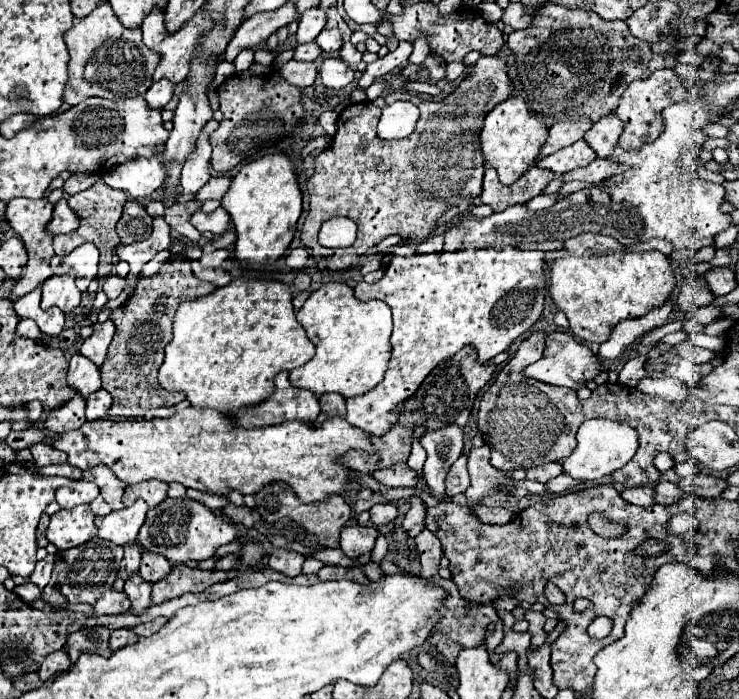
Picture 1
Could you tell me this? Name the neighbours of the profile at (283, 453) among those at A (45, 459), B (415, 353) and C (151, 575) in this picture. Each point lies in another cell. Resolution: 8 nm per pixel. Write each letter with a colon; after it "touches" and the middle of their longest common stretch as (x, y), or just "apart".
A: touches (59, 450)
B: touches (356, 425)
C: apart

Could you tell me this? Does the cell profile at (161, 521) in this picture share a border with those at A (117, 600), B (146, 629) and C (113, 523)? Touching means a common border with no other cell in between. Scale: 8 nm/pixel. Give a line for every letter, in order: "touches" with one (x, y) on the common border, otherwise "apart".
A: apart
B: apart
C: touches (141, 525)

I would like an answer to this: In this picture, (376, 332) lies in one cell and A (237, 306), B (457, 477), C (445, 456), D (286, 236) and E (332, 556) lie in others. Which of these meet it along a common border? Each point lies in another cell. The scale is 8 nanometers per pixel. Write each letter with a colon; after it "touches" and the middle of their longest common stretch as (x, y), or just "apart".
A: touches (308, 339)
B: apart
C: apart
D: apart
E: apart

